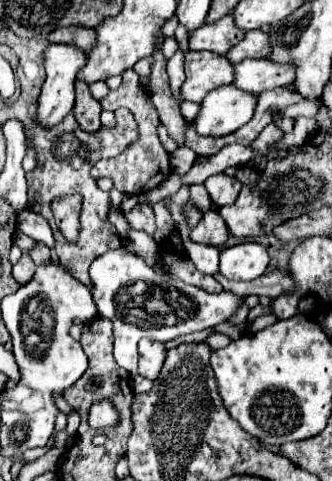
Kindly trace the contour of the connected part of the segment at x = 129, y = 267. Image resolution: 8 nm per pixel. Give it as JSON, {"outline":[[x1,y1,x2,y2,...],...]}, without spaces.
{"outline":[[124,247,108,251,102,257,94,259,94,263,90,265,90,277,94,287,92,297,96,301,98,313,114,323,114,357,120,367,128,369,130,375,138,375,136,345,140,339,148,337,154,341,170,341,180,335,216,327,218,323,224,323,230,315,234,315,244,303,242,297,230,291,206,293,178,279,166,279,164,273,148,267,142,257,126,251]]}

